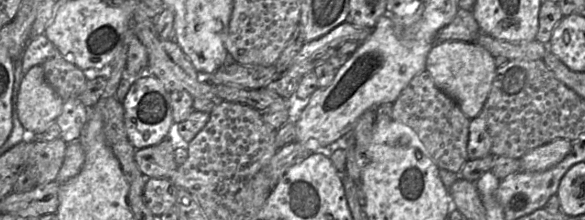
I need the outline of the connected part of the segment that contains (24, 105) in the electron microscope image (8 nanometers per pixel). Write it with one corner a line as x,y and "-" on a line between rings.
33,66
23,77
18,94
18,117
23,127
34,134
56,121
64,100
46,81
42,66

